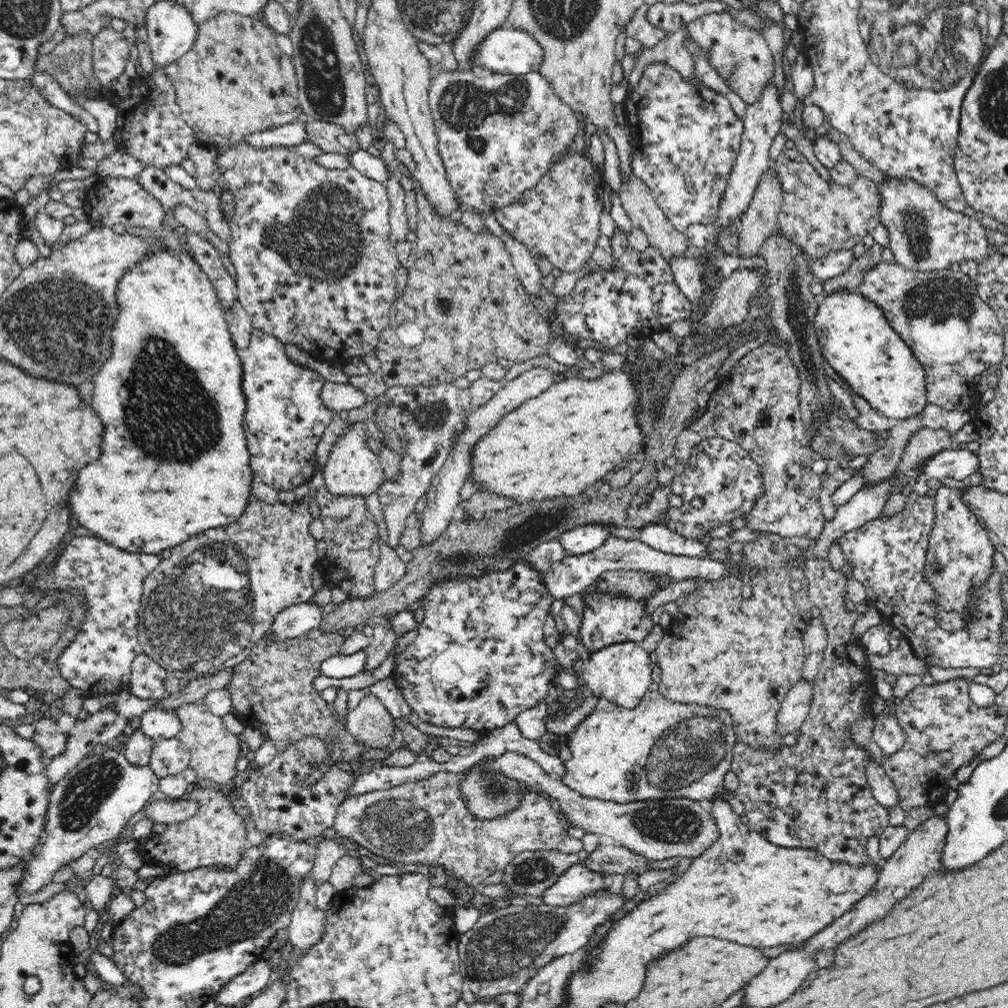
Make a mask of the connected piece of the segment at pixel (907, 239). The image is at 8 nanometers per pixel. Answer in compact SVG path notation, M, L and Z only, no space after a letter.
M885 174L878 188L880 223L889 235L889 248L898 265L910 271L932 272L948 269L954 262L974 261L980 264L990 256L993 246L984 226L942 204L929 186L909 178Z

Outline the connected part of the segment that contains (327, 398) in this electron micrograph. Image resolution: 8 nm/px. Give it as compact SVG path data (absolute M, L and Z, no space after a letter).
M326 381L321 390L321 397L326 406L337 413L360 408L368 401L360 388L354 387L350 382Z

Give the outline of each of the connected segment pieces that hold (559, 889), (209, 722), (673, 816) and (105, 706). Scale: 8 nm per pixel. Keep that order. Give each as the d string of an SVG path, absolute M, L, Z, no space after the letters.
M582 850L578 854L578 860L566 869L556 883L545 890L543 894L544 904L550 906L568 906L581 903L586 897L608 890L604 884L604 877L608 874L601 870L590 870L585 865L588 852Z
M202 702L182 704L173 712L182 725L176 737L188 747L189 765L196 771L198 781L204 784L213 781L223 785L230 782L237 773L236 762L244 752L243 739L228 731L223 718L212 714Z
M505 752L502 756L482 758L476 765L480 773L500 774L510 780L519 781L532 791L546 794L554 799L566 814L568 824L575 824L585 832L598 836L610 836L631 852L645 856L648 860L668 860L669 857L695 859L706 853L719 839L719 830L710 814L702 808L700 801L689 798L648 799L645 801L617 803L598 799L587 799L564 785L560 778L549 775L532 758L518 752Z
M126 687L119 692L98 694L97 697L86 697L84 709L91 714L101 712L102 710L112 710L118 716L122 716L127 720L140 717L144 712L148 712L157 702L153 700L142 700L134 696Z

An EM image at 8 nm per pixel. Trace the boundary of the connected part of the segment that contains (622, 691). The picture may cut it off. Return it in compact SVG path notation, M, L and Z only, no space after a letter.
M631 641L606 646L606 648L590 653L582 666L587 691L593 696L605 698L625 710L636 710L642 704L642 700L652 684L651 674L654 666L654 662L650 659L652 655L643 648L642 643Z

